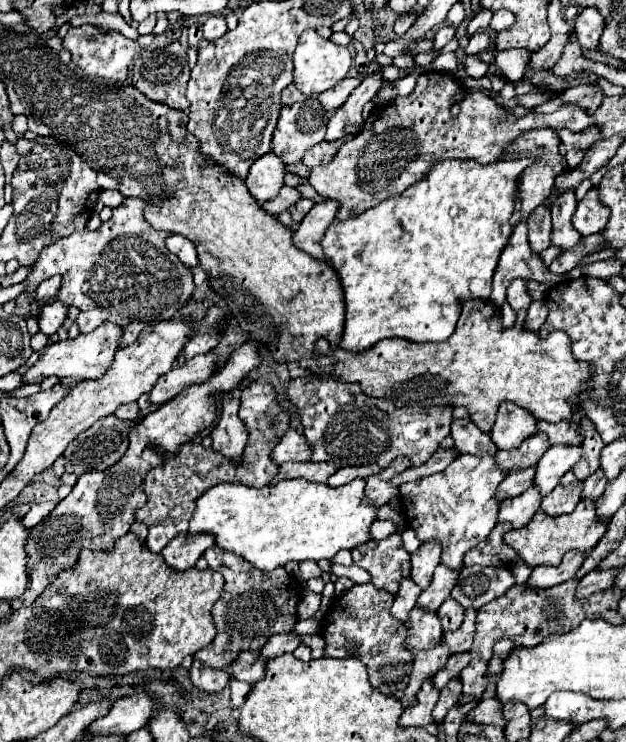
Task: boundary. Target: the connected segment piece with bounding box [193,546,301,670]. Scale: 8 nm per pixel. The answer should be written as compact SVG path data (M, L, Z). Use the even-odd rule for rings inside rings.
M211 546L211 550L205 550L203 556L209 562L209 568L221 572L225 576L225 582L229 584L225 584L223 598L219 598L213 606L213 622L217 628L217 636L205 650L193 654L193 660L199 660L205 668L225 670L237 658L239 652L257 652L269 636L291 632L297 620L297 602L301 600L301 586L295 576L287 574L283 568L265 574L249 566L249 562L245 562L243 558L221 550L219 546Z

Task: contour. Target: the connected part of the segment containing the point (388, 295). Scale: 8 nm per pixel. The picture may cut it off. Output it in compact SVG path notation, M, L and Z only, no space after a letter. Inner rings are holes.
M521 158L521 160L497 160L493 164L479 164L475 160L445 160L445 162L437 162L429 174L425 176L425 180L421 180L415 186L409 186L405 192L381 202L375 208L365 210L363 214L349 218L345 222L335 220L327 230L325 236L321 240L325 258L329 260L329 264L333 266L335 274L341 278L341 286L343 286L343 298L345 298L345 328L343 328L343 336L339 346L341 348L351 348L351 352L363 350L363 348L371 348L373 344L377 344L383 338L405 338L411 342L443 342L445 338L449 338L455 330L457 318L461 314L461 306L467 300L473 298L483 298L487 300L491 294L491 278L495 272L495 266L499 262L499 254L503 250L503 246L509 240L511 234L511 226L509 226L509 216L513 212L513 202L515 202L515 194L517 194L517 178L519 174L533 164L533 158Z

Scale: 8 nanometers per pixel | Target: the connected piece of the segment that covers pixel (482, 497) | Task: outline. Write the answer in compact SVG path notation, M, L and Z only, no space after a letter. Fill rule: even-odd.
M459 454L443 472L407 482L399 488L401 514L421 542L439 542L443 550L441 564L457 570L463 566L463 556L479 542L485 542L497 524L499 502L495 488L505 476L503 470L497 470L493 456Z

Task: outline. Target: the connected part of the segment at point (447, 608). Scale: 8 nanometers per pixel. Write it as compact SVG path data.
M447 598L447 600L441 604L441 608L437 610L437 614L439 614L439 620L441 620L443 632L447 632L447 630L457 630L457 628L461 626L461 622L463 622L465 608L463 608L459 602L455 602L453 598Z

